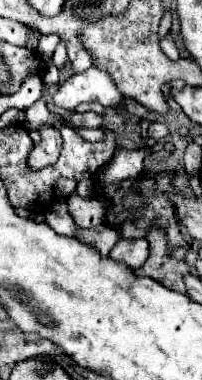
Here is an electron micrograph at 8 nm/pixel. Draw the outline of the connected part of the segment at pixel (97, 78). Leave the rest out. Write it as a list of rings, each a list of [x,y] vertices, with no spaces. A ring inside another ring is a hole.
[[[89,68],[87,72],[73,74],[67,82],[59,84],[59,90],[53,94],[53,104],[63,110],[75,110],[81,102],[99,102],[103,106],[117,106],[121,100],[123,96],[115,88],[115,82],[107,76],[107,72],[97,70],[97,68]]]

